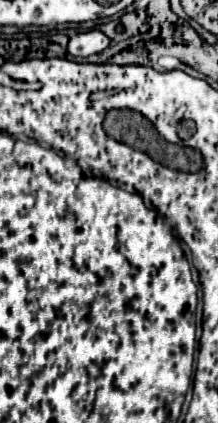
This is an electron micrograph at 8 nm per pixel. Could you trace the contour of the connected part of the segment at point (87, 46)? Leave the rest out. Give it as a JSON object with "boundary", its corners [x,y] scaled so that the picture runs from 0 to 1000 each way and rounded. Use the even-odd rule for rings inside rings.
{"boundary":[[[468,71],[358,76],[312,99],[312,128],[339,137],[404,137],[422,128],[459,128],[477,113],[505,109],[505,90]]]}

